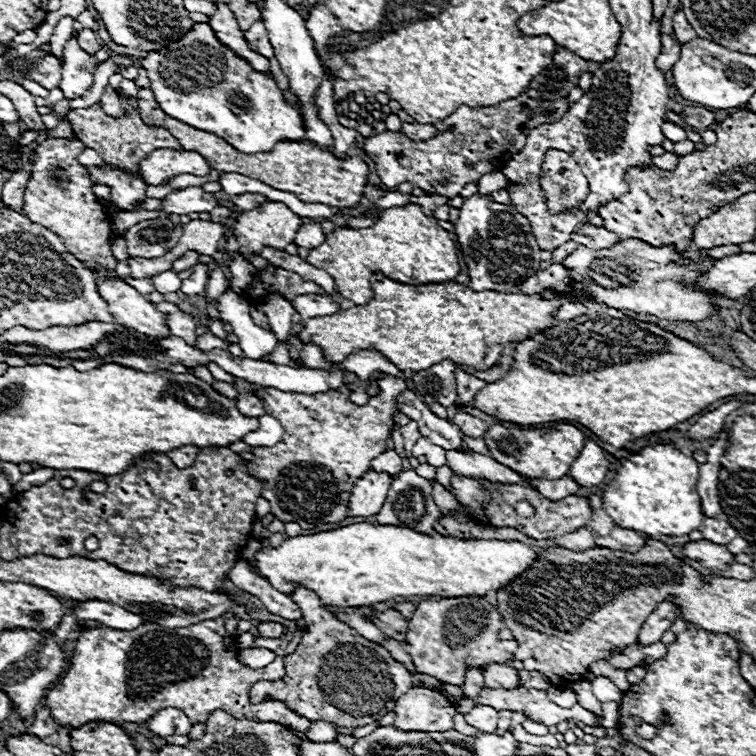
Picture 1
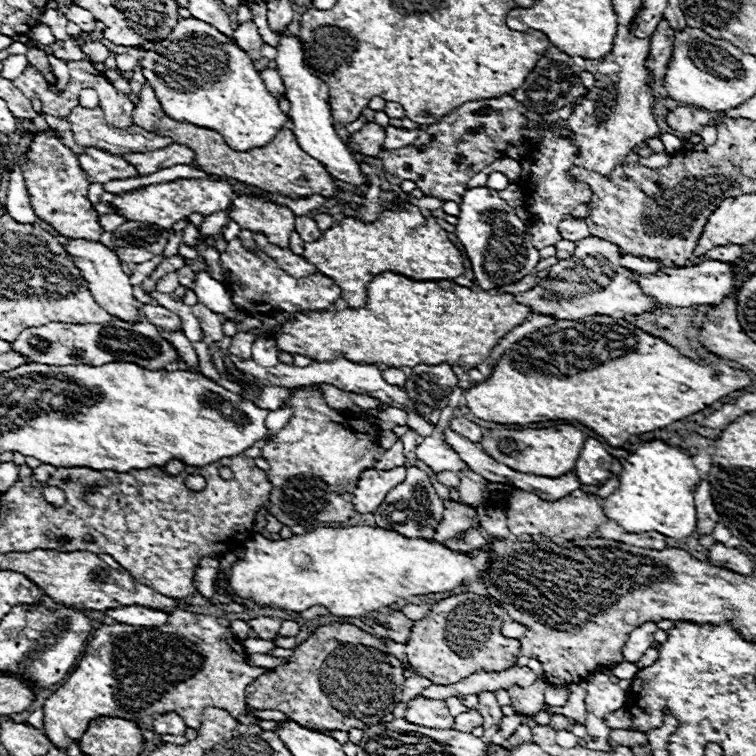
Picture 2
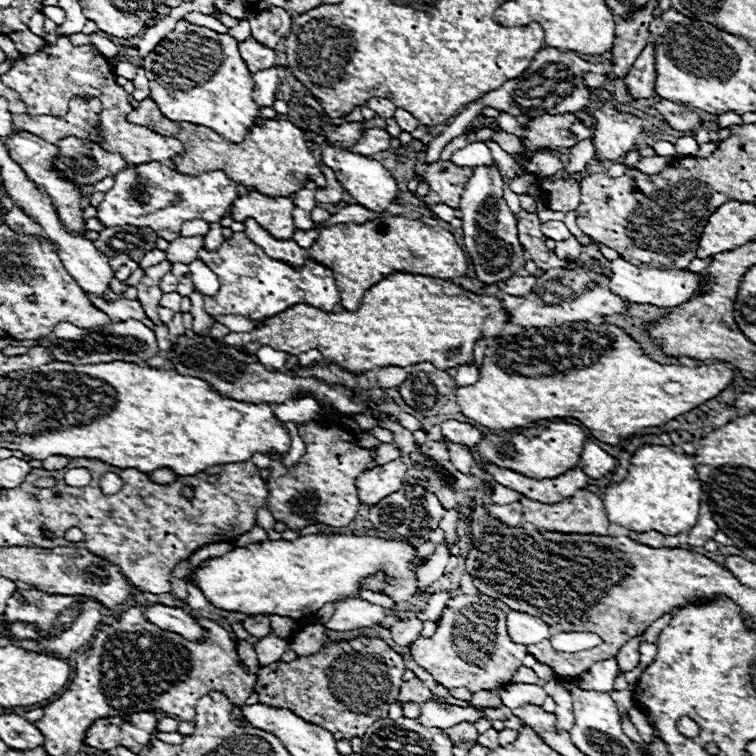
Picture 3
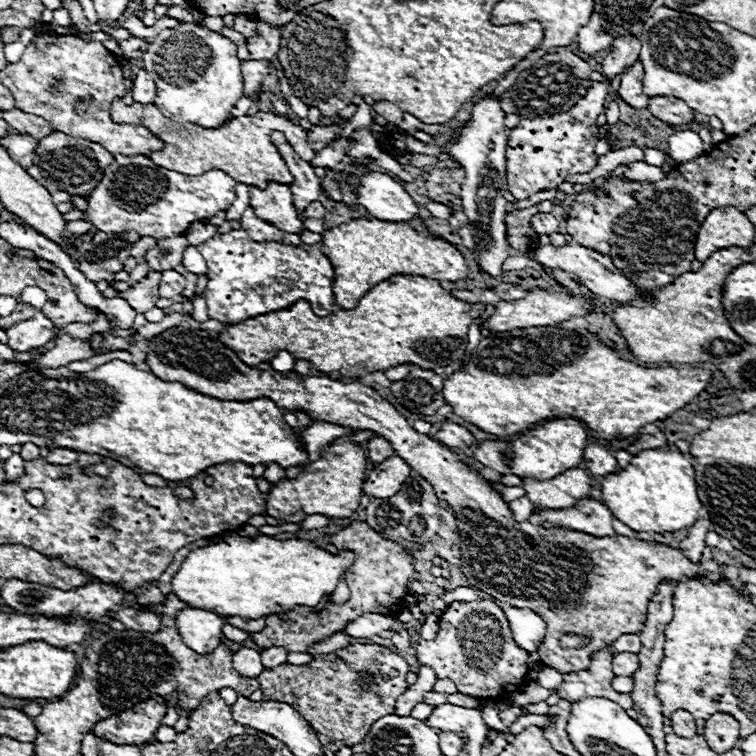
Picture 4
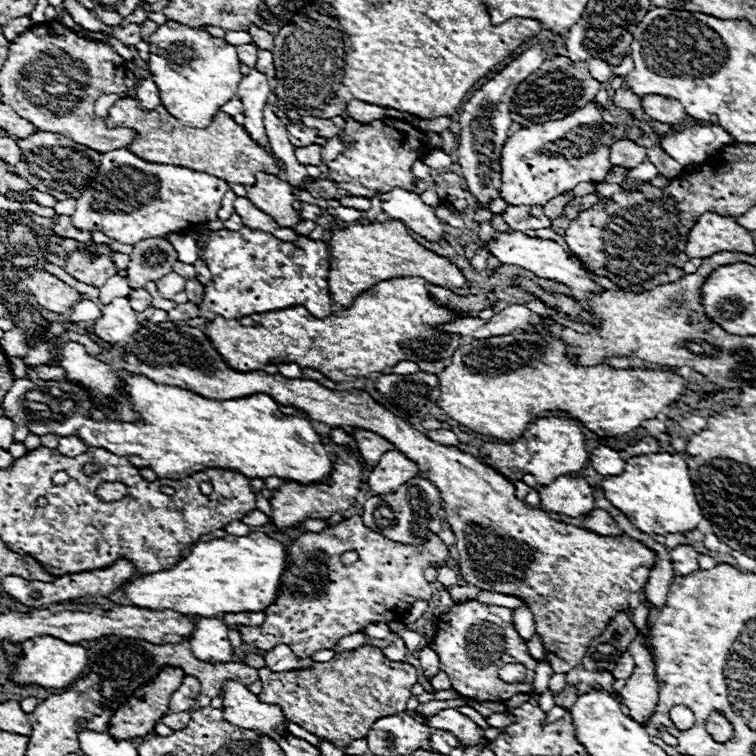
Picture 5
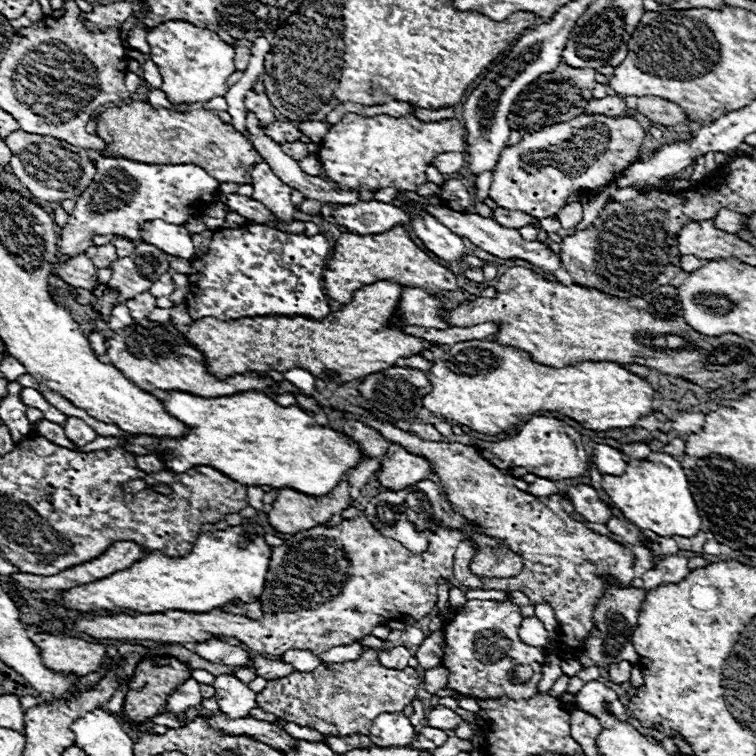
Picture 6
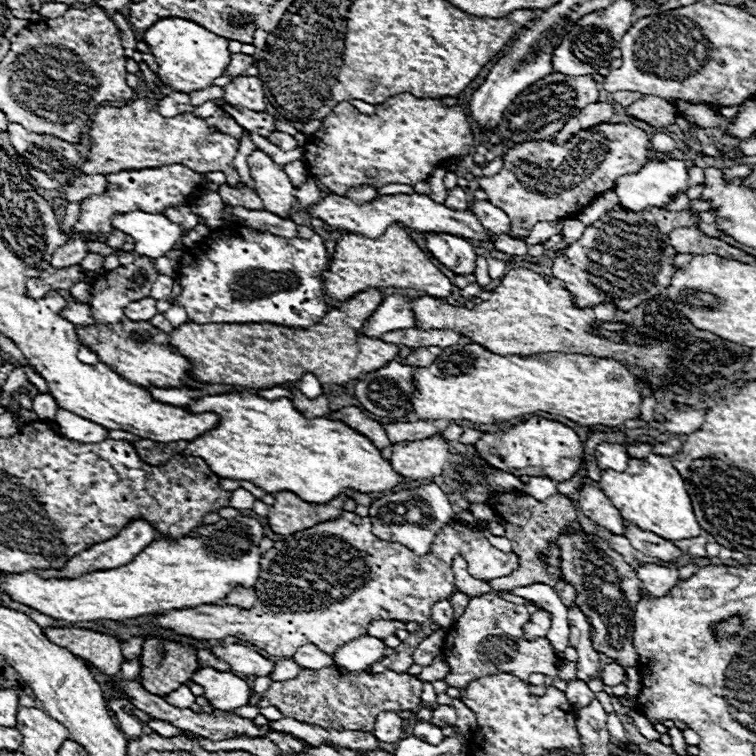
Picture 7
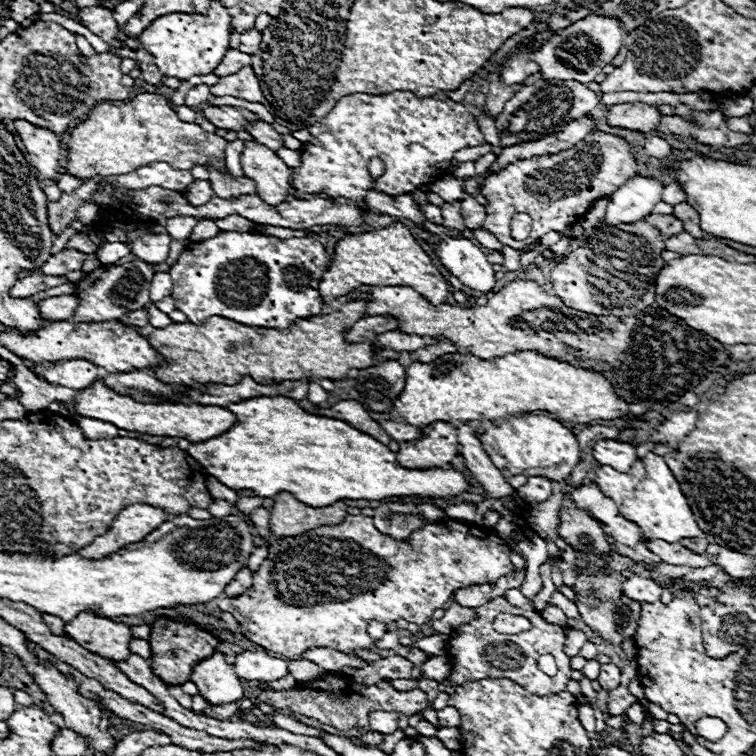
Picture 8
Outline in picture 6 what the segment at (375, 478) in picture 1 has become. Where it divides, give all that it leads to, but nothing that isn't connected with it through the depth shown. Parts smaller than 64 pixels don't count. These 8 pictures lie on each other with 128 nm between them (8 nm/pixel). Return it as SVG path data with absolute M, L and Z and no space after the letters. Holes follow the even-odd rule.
M390 444L388 452L382 458L382 468L376 474L378 484L388 490L402 490L408 484L416 484L424 478L430 478L432 470L428 460L422 456L410 454L400 444Z

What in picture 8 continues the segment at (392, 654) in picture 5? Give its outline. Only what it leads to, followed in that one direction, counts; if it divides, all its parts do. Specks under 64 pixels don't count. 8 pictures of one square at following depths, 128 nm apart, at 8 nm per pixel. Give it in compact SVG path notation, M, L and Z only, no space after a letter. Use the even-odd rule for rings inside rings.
M390 656L390 658L380 658L376 662L370 662L366 668L356 670L352 678L356 682L364 684L376 684L382 678L410 678L412 672L412 662L402 658L402 656Z

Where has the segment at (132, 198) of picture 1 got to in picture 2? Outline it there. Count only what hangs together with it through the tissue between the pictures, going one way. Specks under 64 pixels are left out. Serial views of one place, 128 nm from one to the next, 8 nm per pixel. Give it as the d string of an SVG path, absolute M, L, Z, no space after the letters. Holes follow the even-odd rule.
M86 148L86 154L80 156L80 168L90 184L106 184L110 180L138 176L136 168L122 156L112 156L110 152L100 152L98 148Z

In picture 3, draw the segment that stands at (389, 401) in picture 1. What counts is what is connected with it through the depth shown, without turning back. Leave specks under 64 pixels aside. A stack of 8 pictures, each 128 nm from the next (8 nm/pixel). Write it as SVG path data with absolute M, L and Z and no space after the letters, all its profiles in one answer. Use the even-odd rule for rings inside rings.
M388 366L388 368L378 368L376 376L378 382L382 382L382 386L400 386L408 378L408 372L400 366ZM318 420L308 424L298 424L298 436L302 438L306 452L294 466L284 466L280 454L270 454L270 476L268 484L268 504L266 508L272 510L278 522L284 522L292 530L302 530L310 524L328 524L328 526L348 526L358 508L322 508L322 500L332 496L346 496L356 494L358 488L354 486L356 476L370 468L374 462L372 450L360 448L356 436L350 430L340 426L326 426Z

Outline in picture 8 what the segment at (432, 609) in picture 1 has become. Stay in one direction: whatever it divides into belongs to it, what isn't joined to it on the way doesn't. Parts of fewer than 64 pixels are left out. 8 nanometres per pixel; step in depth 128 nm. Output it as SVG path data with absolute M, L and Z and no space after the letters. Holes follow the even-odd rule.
M498 596L496 600L490 600L488 604L474 608L476 618L470 620L468 624L462 624L450 634L450 662L452 662L452 672L450 672L450 682L454 684L464 684L468 680L482 680L482 678L496 678L496 676L508 676L510 680L518 682L526 690L538 696L546 694L556 694L566 688L566 682L570 680L570 658L564 654L564 630L562 626L546 624L544 618L538 612L530 612L518 606L512 606L504 596ZM508 612L508 614L520 614L526 616L532 624L530 630L518 632L518 634L498 634L492 630L492 622L498 614ZM542 654L552 654L558 664L558 674L554 678L546 676L538 668L538 658Z

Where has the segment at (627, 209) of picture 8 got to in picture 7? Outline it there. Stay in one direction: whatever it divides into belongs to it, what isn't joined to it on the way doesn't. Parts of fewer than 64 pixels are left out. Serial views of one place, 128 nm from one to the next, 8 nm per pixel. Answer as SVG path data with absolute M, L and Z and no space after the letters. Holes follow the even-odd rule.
M660 158L660 160L652 160L646 162L636 174L628 174L628 176L620 176L620 180L616 182L614 192L618 194L620 206L622 208L630 208L630 210L644 210L648 206L664 206L668 202L672 202L676 196L686 194L688 190L688 168L686 164L676 158Z

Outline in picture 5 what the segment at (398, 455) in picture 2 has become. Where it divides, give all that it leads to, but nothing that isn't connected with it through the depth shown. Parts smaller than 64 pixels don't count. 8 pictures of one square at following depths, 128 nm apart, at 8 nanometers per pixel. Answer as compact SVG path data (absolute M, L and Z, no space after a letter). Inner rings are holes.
M354 428L352 436L354 436L354 440L356 440L356 446L358 446L360 456L362 456L364 462L370 464L370 466L376 466L378 460L380 460L380 456L382 456L384 452L394 450L394 446L392 446L386 438L378 436L378 434L374 434L374 432L368 432L368 430Z

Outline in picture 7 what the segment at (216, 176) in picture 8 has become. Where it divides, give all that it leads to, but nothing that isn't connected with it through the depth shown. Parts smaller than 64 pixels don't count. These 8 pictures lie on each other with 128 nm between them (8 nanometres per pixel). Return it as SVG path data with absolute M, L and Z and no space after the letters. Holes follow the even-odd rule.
M220 186L220 192L218 194L220 194L220 198L224 200L226 206L242 206L242 208L248 208L248 210L264 210L264 204L256 196L254 190Z

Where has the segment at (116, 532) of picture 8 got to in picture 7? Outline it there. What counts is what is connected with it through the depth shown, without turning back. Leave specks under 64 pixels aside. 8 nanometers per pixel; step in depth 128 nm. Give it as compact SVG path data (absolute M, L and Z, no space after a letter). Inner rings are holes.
M146 520L130 522L116 538L100 542L74 556L54 578L78 578L96 570L110 570L128 564L156 538L154 528Z

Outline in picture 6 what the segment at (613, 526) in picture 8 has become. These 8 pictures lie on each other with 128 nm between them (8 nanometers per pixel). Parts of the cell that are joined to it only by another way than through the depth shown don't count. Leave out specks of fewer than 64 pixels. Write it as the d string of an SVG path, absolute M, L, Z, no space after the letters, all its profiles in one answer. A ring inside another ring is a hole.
M588 484L570 486L564 492L564 496L572 504L574 512L580 514L588 522L600 522L600 524L604 524L612 516L610 508L598 498L596 490L592 486L588 486Z

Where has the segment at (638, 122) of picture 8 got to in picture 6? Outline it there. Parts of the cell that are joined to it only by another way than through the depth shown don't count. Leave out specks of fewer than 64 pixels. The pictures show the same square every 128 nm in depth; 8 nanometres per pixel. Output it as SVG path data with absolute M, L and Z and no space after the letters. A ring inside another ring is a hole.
M640 96L636 110L644 114L650 122L664 124L664 126L676 126L686 122L686 114L678 104L656 96Z

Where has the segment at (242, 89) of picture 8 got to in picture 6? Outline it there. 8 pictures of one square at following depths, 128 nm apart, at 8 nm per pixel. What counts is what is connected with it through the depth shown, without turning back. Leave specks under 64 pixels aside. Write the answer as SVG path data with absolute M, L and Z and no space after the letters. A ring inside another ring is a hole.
M248 90L244 104L246 104L248 110L252 110L252 112L258 116L260 122L264 122L264 124L276 122L276 116L274 116L274 112L272 112L272 104L270 104L270 100L266 98L266 94L260 94L260 96L258 96L256 92Z

